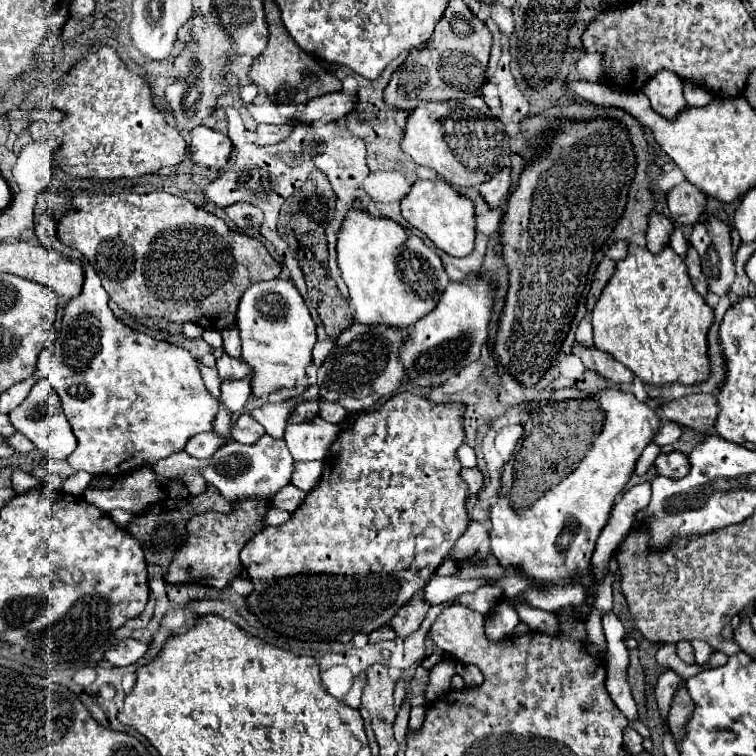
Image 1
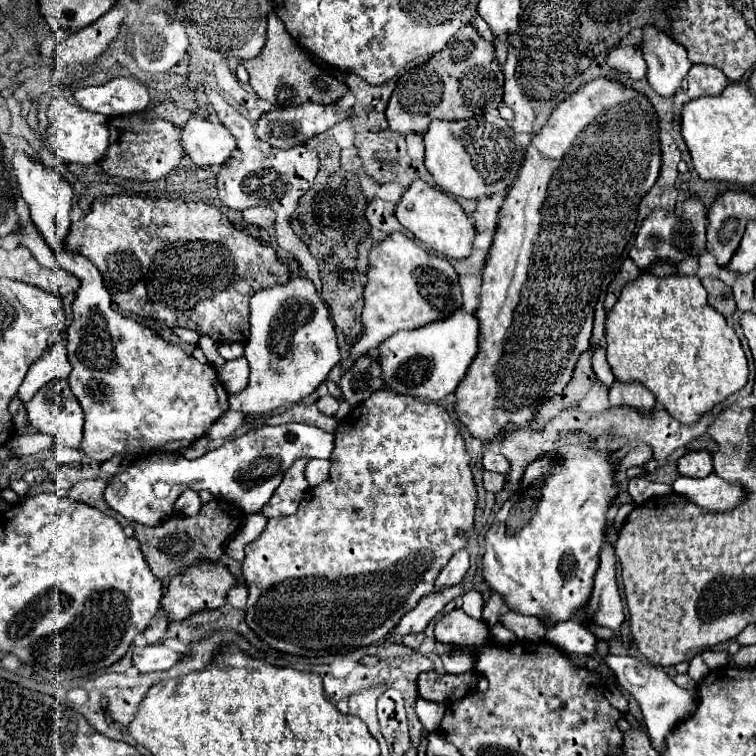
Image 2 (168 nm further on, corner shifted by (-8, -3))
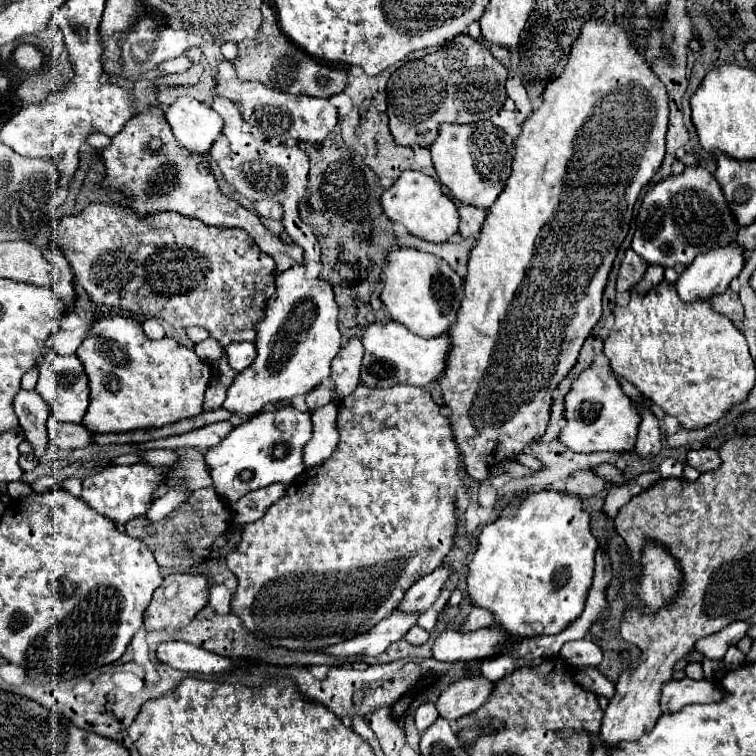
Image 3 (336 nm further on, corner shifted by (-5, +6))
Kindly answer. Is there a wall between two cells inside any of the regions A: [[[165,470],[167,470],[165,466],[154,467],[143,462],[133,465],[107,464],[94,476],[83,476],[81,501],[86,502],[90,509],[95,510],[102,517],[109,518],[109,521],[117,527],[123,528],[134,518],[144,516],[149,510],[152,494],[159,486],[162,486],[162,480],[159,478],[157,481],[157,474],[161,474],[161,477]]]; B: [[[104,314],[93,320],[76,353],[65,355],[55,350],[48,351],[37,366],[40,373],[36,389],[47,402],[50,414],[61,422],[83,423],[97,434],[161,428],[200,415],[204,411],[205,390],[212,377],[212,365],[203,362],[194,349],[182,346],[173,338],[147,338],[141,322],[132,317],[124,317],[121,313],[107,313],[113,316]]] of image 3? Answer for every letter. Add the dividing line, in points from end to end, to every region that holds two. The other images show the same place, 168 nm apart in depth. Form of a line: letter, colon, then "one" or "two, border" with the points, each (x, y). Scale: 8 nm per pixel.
A: one
B: two, border (76, 353), (86, 373), (89, 388), (89, 402), (82, 422)

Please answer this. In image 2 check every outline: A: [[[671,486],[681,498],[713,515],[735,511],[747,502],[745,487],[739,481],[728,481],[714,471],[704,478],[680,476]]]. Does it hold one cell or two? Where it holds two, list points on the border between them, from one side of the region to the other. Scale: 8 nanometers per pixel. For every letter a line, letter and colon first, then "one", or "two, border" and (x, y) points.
A: one

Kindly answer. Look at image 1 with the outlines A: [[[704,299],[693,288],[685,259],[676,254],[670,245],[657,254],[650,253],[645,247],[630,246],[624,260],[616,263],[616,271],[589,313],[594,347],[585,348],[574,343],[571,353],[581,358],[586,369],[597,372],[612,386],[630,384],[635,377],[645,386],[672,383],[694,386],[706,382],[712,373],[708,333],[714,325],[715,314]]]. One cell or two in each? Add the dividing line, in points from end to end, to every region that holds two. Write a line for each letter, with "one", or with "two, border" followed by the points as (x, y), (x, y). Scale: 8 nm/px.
A: two, border (594, 347), (606, 351), (635, 376)

